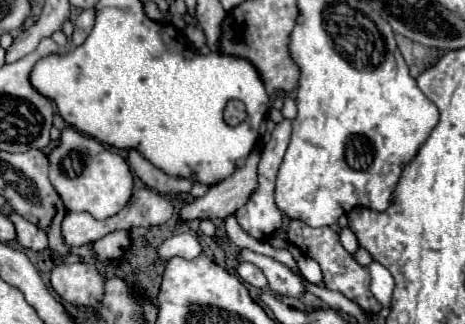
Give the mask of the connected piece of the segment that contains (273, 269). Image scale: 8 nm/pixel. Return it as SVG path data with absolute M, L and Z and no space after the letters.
M243 249L241 255L239 255L239 261L255 263L265 273L265 277L269 279L269 287L275 295L297 297L297 299L305 295L303 277L299 273L295 273L293 269L289 269L287 265L275 261L273 257L265 257L265 255L253 253L249 249Z

